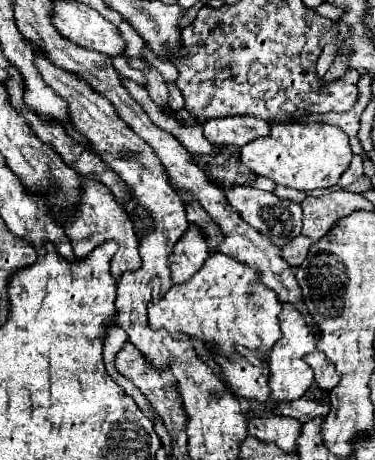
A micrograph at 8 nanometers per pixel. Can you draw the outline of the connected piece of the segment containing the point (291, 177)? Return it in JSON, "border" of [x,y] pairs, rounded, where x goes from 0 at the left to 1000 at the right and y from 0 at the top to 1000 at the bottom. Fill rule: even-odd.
{"border":[[[848,265],[720,267],[720,289],[704,302],[651,315],[640,333],[640,350],[683,380],[795,415],[891,407],[939,346],[928,293],[904,276]]]}

